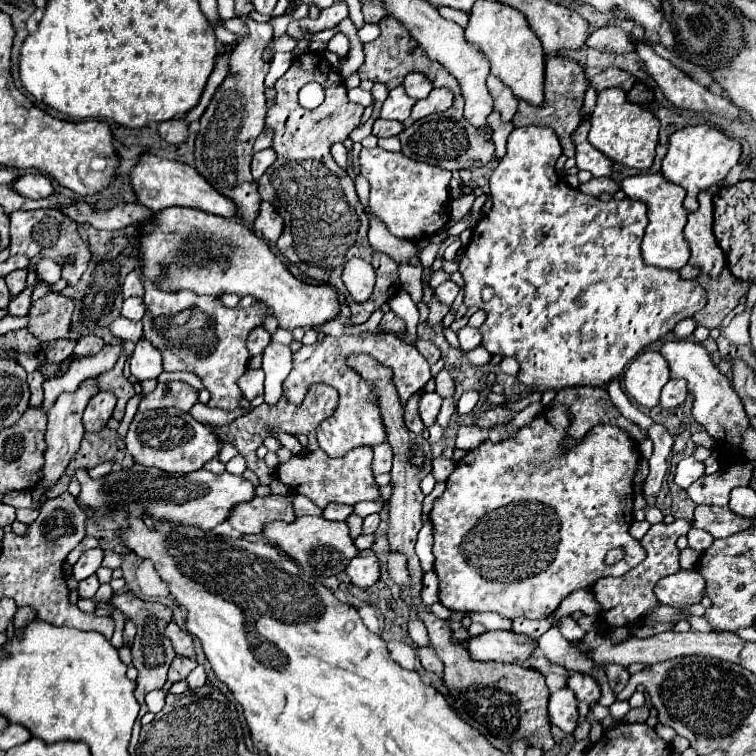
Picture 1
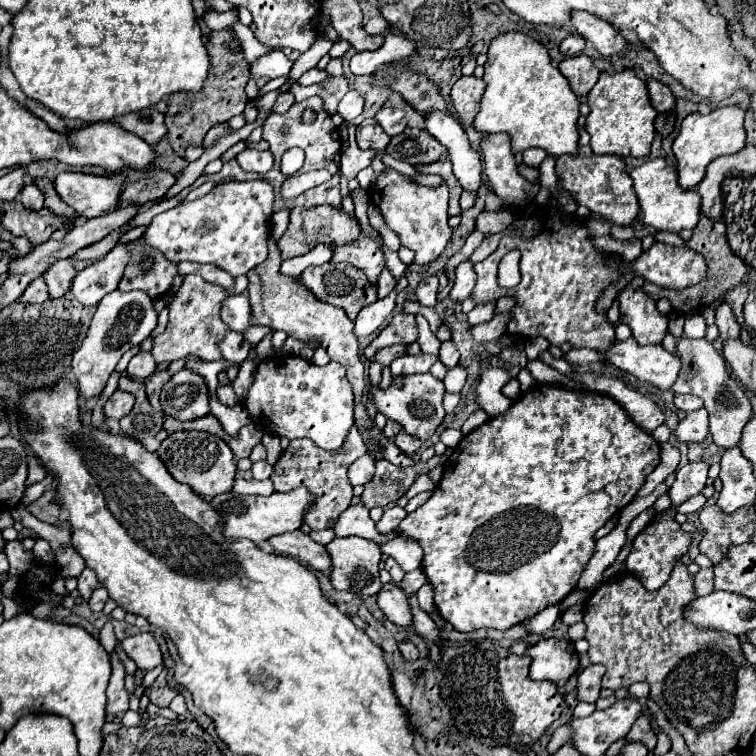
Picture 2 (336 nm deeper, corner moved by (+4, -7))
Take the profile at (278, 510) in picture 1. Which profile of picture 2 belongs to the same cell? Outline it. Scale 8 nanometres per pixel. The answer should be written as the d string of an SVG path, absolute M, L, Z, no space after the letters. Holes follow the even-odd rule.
M301 530L271 536L271 540L267 540L267 544L273 548L275 554L291 556L315 570L321 570L323 574L327 574L331 570L331 558L325 550L325 546L313 542L309 538L309 534L305 534Z

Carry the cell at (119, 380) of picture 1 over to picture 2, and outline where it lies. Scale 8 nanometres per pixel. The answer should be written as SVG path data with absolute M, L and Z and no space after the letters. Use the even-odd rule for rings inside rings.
M121 376L119 380L119 388L127 390L135 396L135 406L131 410L131 414L127 414L125 418L119 420L121 430L127 436L135 436L135 440L145 440L145 438L153 438L163 424L163 414L155 412L145 396L145 384L139 380L129 380L127 376Z

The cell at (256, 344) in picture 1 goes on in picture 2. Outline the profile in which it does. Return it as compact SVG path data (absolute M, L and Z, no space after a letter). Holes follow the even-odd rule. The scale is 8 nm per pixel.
M237 294L237 296L229 296L223 302L223 310L221 310L221 318L223 322L235 330L235 332L245 332L251 326L251 304L247 294Z

